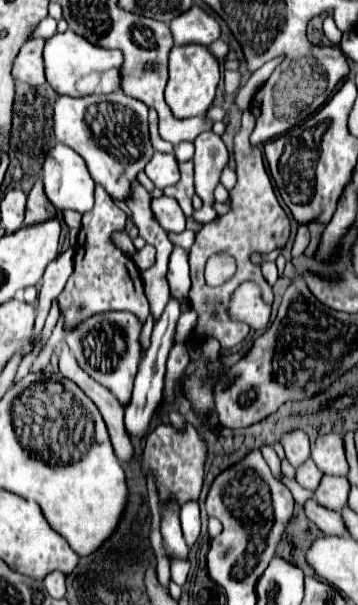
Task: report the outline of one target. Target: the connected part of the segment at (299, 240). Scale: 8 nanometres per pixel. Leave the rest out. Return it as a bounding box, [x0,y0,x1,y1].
[293,225,309,259]

